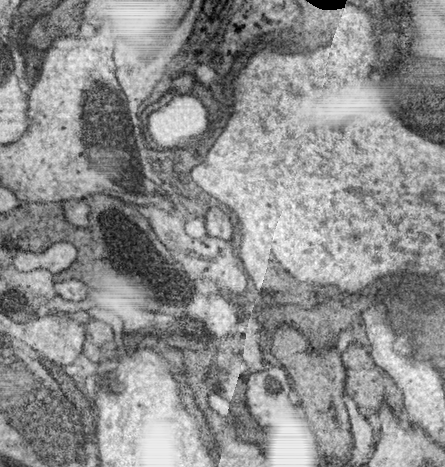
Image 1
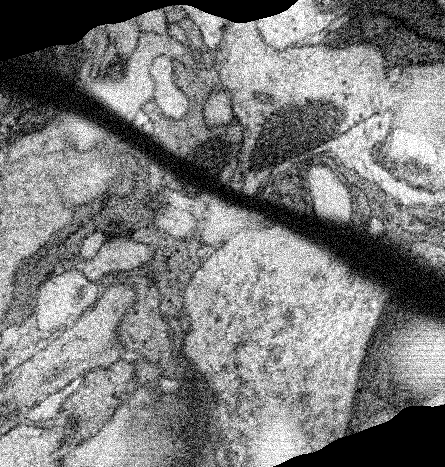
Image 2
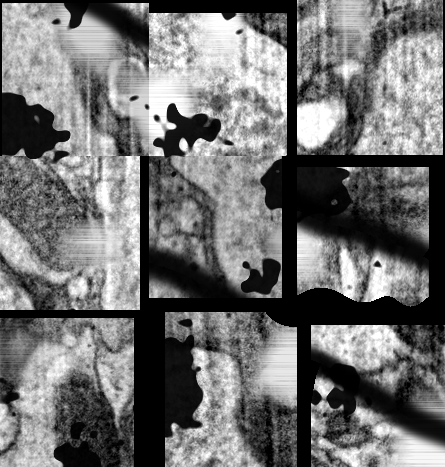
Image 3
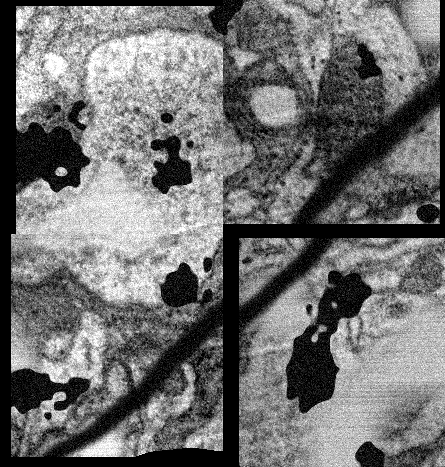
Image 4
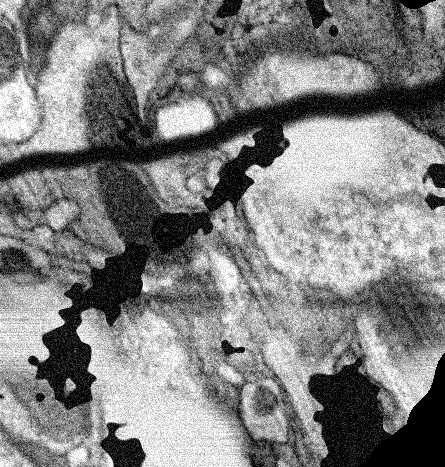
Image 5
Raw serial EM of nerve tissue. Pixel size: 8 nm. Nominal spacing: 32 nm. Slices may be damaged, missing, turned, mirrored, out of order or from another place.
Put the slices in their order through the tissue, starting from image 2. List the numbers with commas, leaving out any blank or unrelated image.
2, 1, 5, 3, 4

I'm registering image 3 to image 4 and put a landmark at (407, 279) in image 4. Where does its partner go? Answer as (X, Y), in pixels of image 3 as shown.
(363, 431)

